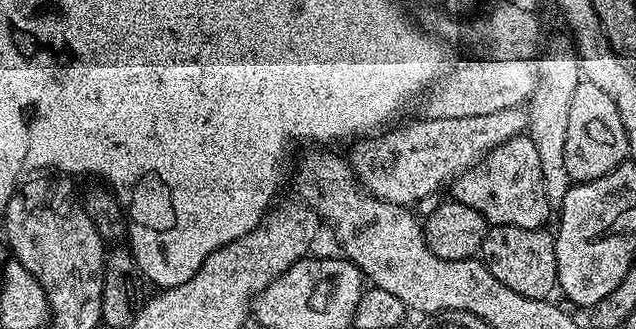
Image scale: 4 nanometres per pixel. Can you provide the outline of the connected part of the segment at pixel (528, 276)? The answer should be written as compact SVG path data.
M491 225L486 232L486 239L480 251L481 261L500 280L500 284L508 284L512 292L520 292L520 296L529 298L551 297L550 293L558 286L558 265L556 264L555 235L549 229L516 228L515 226Z

